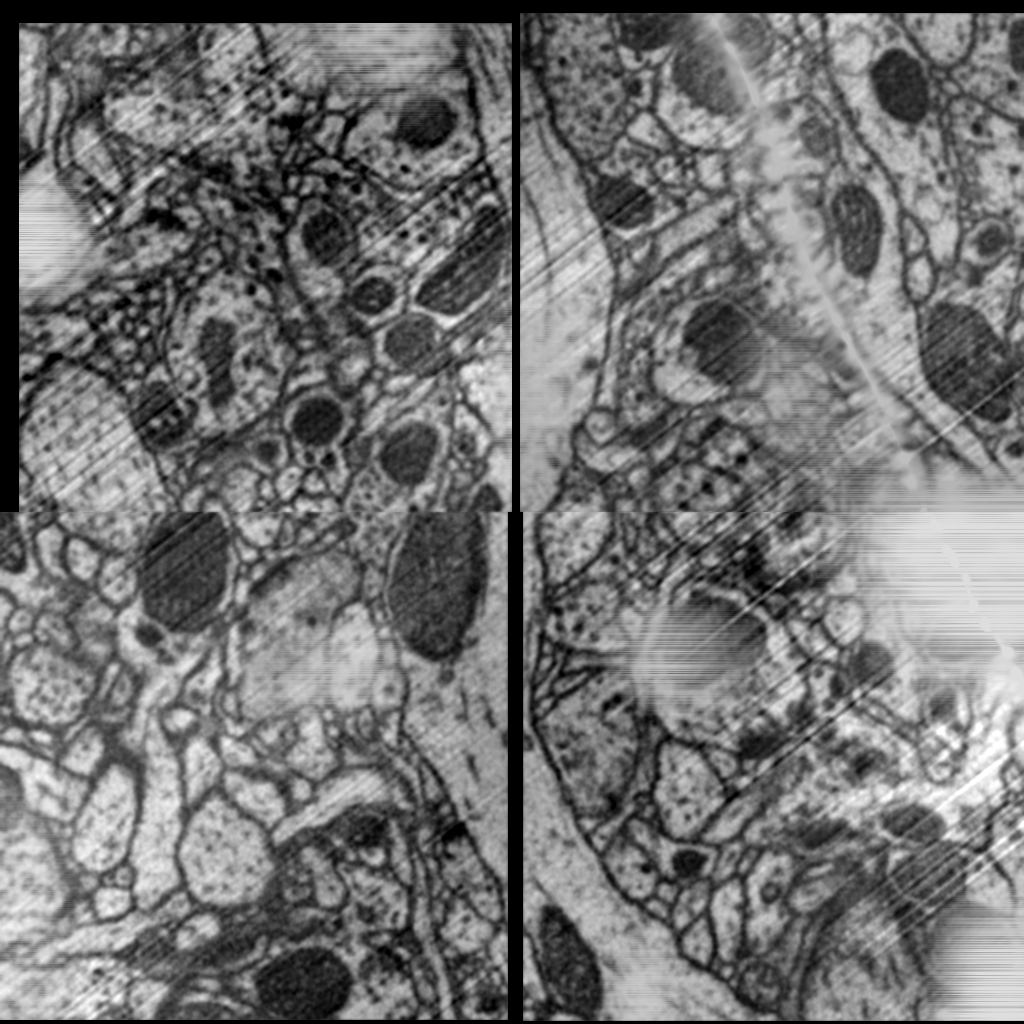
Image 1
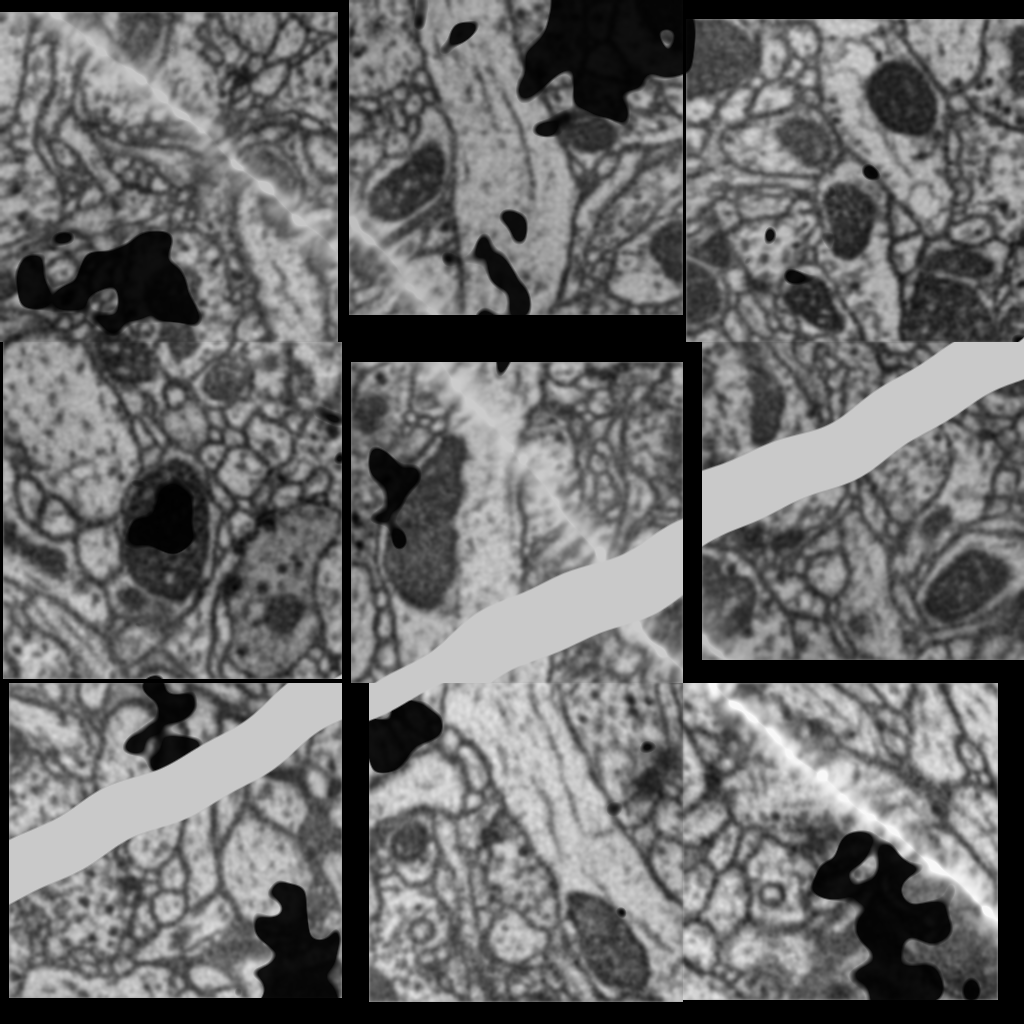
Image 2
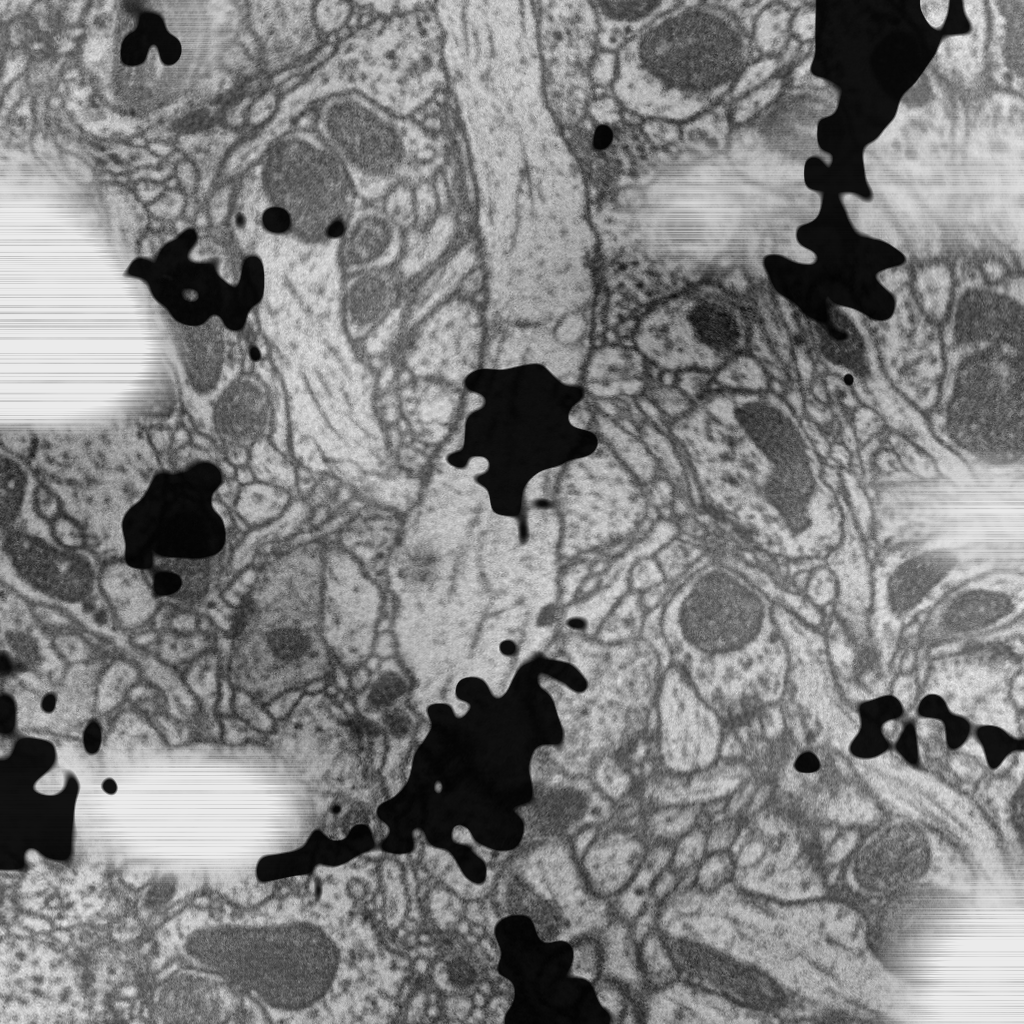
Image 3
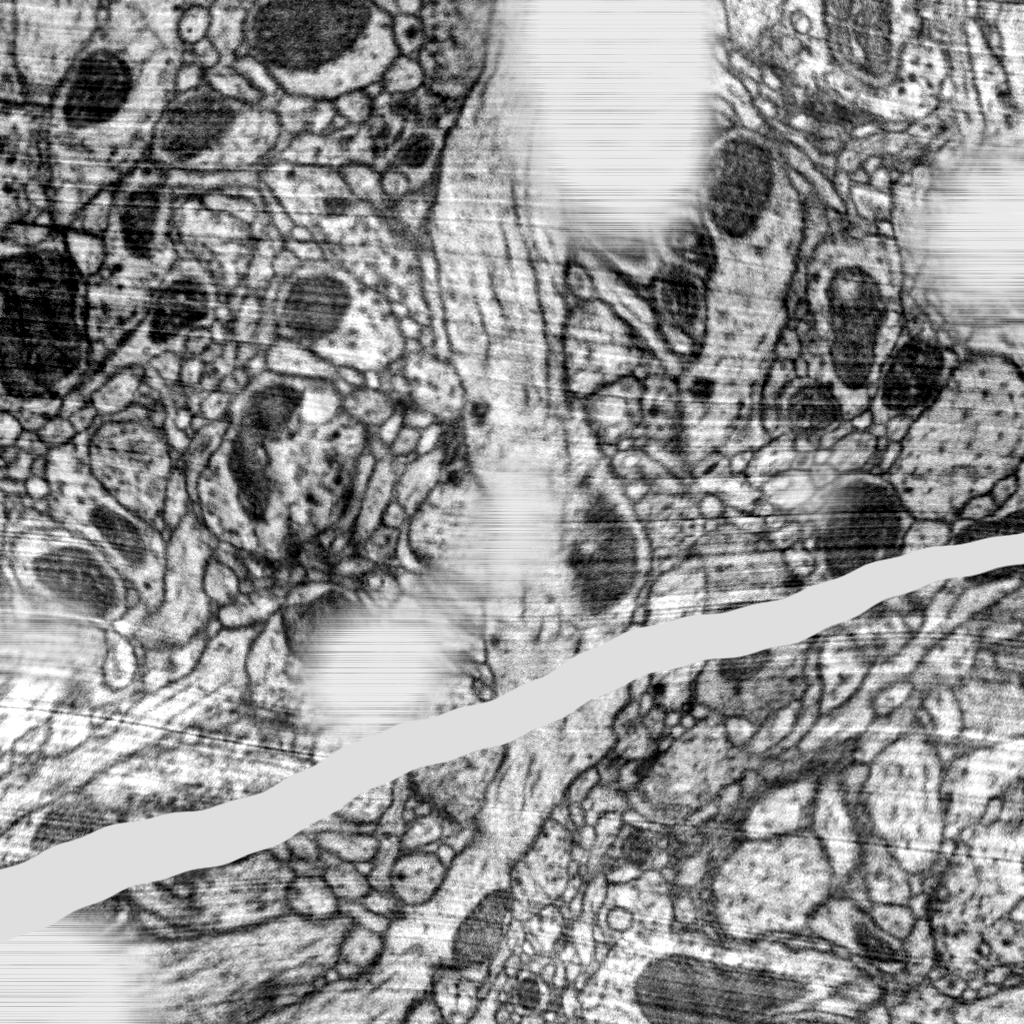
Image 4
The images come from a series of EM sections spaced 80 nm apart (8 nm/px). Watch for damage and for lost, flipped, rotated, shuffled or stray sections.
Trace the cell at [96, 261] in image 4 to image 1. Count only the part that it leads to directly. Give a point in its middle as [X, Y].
[918, 274]

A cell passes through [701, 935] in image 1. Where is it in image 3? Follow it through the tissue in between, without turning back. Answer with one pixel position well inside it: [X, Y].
[658, 968]

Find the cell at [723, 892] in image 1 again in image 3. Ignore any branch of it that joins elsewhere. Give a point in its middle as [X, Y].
[713, 870]

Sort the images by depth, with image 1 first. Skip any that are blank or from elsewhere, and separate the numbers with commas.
1, 2, 4, 3

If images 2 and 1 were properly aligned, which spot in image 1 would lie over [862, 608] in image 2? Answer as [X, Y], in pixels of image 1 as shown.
[875, 648]

